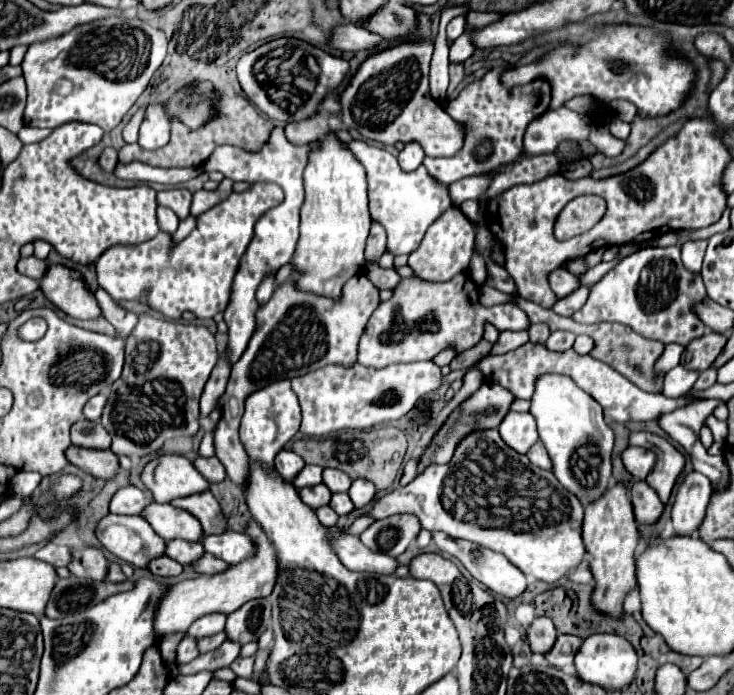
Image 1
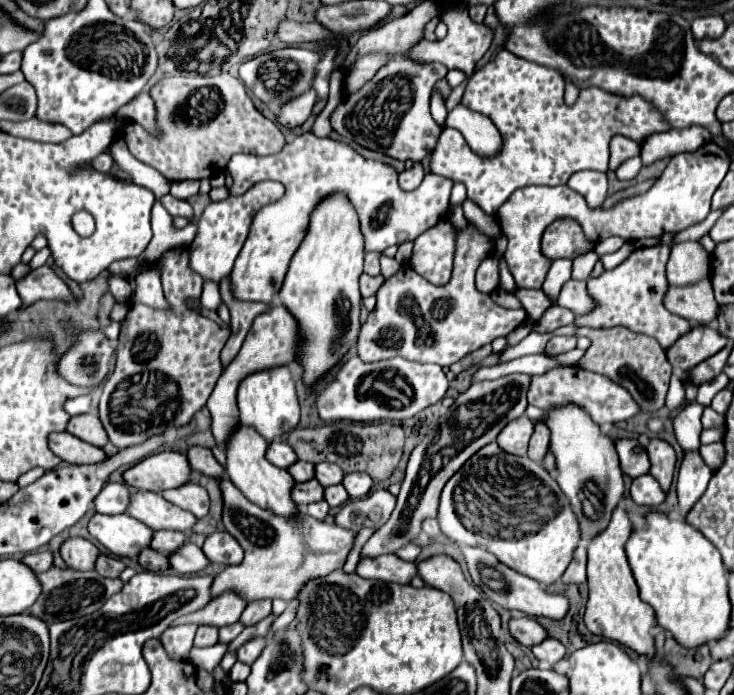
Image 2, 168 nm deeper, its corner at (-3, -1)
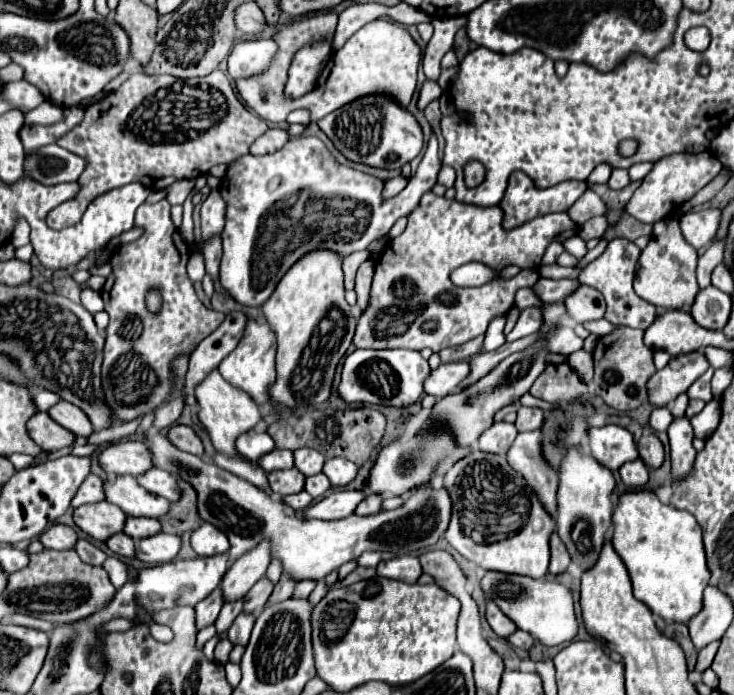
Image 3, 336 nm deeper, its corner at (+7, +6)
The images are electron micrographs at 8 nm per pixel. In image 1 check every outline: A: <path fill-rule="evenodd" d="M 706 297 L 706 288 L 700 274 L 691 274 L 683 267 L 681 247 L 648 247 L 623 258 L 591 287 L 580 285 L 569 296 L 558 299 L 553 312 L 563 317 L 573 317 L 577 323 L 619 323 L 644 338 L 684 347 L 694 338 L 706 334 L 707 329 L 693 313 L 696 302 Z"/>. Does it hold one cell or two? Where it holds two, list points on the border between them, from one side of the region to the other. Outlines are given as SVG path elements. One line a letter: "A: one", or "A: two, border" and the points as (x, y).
A: two, border (590, 287), (584, 303), (573, 316)

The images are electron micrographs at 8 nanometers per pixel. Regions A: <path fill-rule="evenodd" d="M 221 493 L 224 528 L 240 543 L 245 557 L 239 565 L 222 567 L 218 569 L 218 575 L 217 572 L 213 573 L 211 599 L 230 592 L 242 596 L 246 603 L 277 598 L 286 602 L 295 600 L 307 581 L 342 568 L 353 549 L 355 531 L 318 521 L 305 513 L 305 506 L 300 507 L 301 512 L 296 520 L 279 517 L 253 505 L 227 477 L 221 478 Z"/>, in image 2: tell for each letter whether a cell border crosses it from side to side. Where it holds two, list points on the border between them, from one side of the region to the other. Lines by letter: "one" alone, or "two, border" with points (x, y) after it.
A: one

